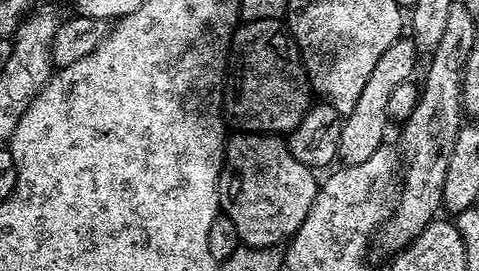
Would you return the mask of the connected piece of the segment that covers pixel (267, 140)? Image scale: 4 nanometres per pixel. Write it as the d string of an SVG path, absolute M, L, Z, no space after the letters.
M236 133L233 136L224 149L224 166L220 169L216 190L220 211L234 221L234 229L238 229L243 246L283 244L292 238L302 221L306 221L306 213L310 213L310 205L314 205L317 172L302 165L302 161L290 153L283 138L263 133Z

